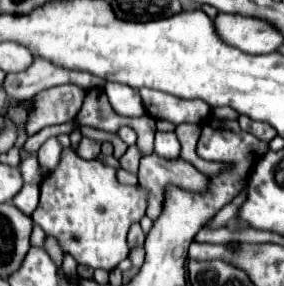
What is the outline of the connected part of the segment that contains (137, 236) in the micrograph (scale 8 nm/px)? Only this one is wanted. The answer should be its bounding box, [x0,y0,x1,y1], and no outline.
[127,223,145,249]

